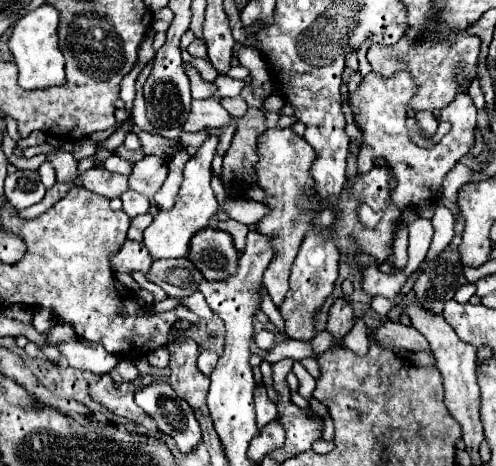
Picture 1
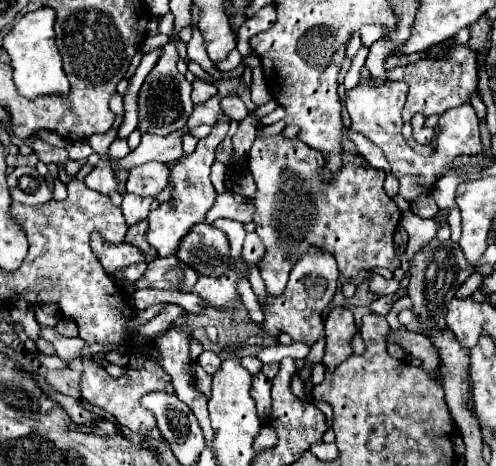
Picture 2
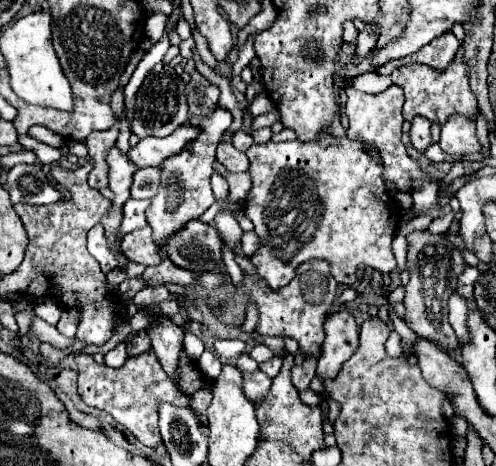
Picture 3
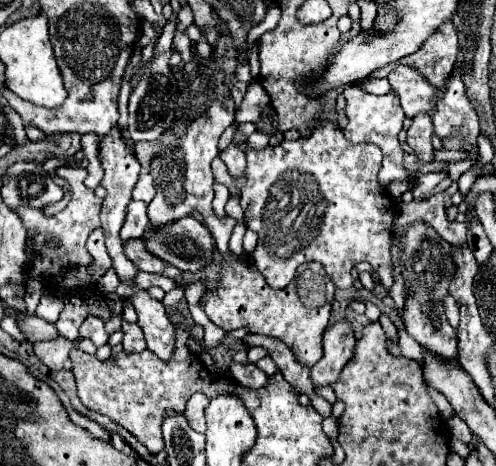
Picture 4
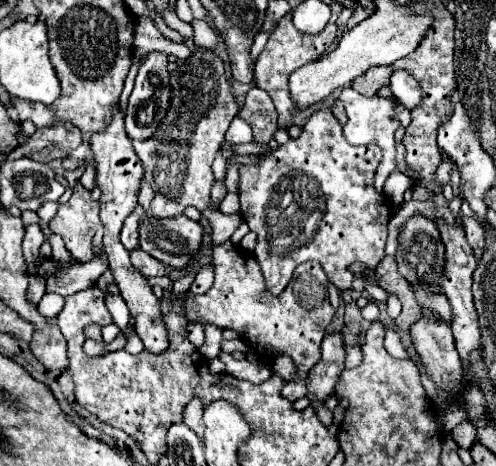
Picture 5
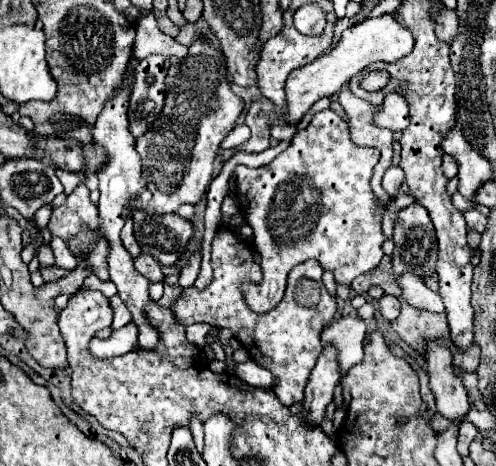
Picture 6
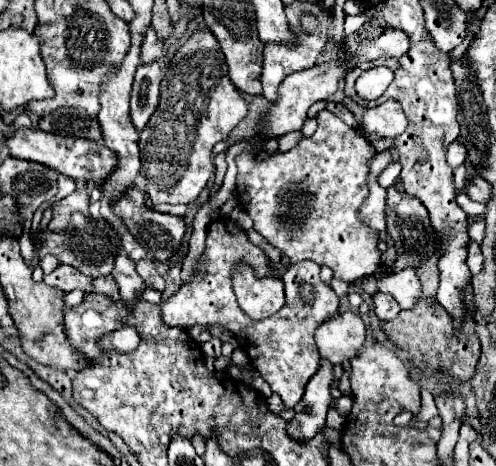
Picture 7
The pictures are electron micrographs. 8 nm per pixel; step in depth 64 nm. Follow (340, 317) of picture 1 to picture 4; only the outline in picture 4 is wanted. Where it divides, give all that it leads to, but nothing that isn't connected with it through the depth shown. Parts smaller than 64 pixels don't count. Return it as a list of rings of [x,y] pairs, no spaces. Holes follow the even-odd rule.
[[[340,320],[324,332],[324,356],[312,366],[312,384],[328,386],[338,380],[340,370],[352,358],[356,346],[354,330],[348,320]]]

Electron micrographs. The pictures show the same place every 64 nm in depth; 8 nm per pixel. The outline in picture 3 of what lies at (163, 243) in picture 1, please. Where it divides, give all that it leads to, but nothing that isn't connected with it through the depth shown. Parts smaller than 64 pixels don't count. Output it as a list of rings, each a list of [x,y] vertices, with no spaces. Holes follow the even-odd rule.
[[[192,72],[192,80],[188,82],[188,106],[189,119],[194,114],[200,114],[200,109],[202,114],[208,110],[208,119],[205,115],[205,120],[196,125],[202,130],[202,134],[192,142],[192,146],[188,150],[182,150],[180,154],[168,158],[162,164],[160,192],[152,198],[152,204],[146,210],[148,224],[152,226],[152,238],[154,238],[154,244],[158,244],[158,248],[162,248],[168,238],[172,238],[176,232],[180,232],[180,228],[184,228],[184,224],[200,218],[216,200],[212,194],[212,186],[210,186],[210,176],[214,172],[212,164],[216,160],[216,146],[230,127],[232,115],[228,110],[219,107],[218,88],[212,86],[204,76],[194,74],[194,72]]]

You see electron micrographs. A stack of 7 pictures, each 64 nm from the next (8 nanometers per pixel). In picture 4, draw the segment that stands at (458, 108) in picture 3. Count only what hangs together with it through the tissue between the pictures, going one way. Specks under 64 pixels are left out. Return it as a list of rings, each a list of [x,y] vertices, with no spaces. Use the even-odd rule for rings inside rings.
[[[396,66],[396,70],[388,74],[388,80],[392,84],[392,90],[396,88],[396,92],[400,96],[406,118],[414,118],[416,114],[424,112],[424,114],[428,114],[432,118],[434,132],[438,134],[438,138],[448,136],[448,132],[452,132],[452,130],[460,130],[464,140],[470,144],[470,148],[466,148],[466,152],[468,154],[478,152],[476,150],[476,136],[480,132],[478,116],[476,116],[476,110],[472,110],[472,102],[468,100],[464,80],[456,70],[452,72],[452,76],[448,76],[448,80],[444,84],[444,90],[436,88],[434,84],[428,84],[428,80],[424,80],[424,76],[420,76],[416,72],[416,68],[408,68],[408,66]]]

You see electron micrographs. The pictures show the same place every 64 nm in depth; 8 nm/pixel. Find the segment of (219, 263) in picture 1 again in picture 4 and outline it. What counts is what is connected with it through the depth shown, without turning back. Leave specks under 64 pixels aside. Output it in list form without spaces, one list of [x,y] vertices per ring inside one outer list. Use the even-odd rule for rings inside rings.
[[[188,216],[184,220],[178,220],[170,226],[164,228],[150,228],[144,232],[144,238],[148,240],[148,250],[162,258],[166,264],[172,264],[184,272],[200,272],[204,266],[212,262],[214,250],[216,250],[216,240],[212,232],[206,228],[206,224],[198,222],[196,218]]]

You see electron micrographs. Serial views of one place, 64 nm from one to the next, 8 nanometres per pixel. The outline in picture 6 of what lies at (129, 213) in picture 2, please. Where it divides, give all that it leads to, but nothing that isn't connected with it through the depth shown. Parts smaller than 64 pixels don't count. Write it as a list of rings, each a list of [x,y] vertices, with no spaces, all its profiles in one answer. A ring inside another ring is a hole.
[[[128,218],[126,224],[124,224],[124,228],[122,228],[122,244],[124,244],[124,248],[126,248],[132,256],[138,256],[138,254],[140,254],[140,244],[138,244],[136,238],[134,238],[132,218]]]

